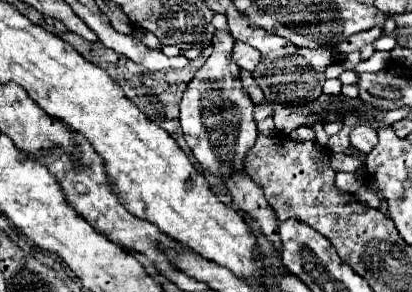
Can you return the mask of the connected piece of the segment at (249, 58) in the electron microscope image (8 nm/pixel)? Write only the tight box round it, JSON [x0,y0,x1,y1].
[232,41,260,71]

